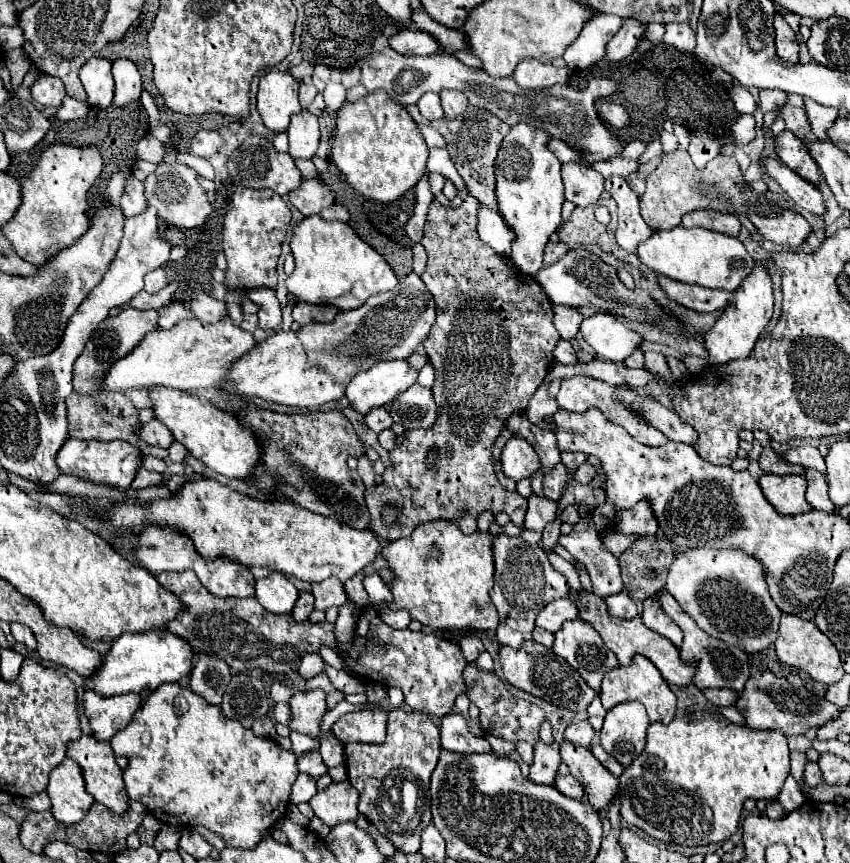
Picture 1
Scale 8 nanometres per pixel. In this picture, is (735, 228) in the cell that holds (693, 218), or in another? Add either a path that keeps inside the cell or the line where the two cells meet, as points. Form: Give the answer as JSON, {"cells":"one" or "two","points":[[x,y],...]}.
{"cells":"one","points":[[714,216]]}

